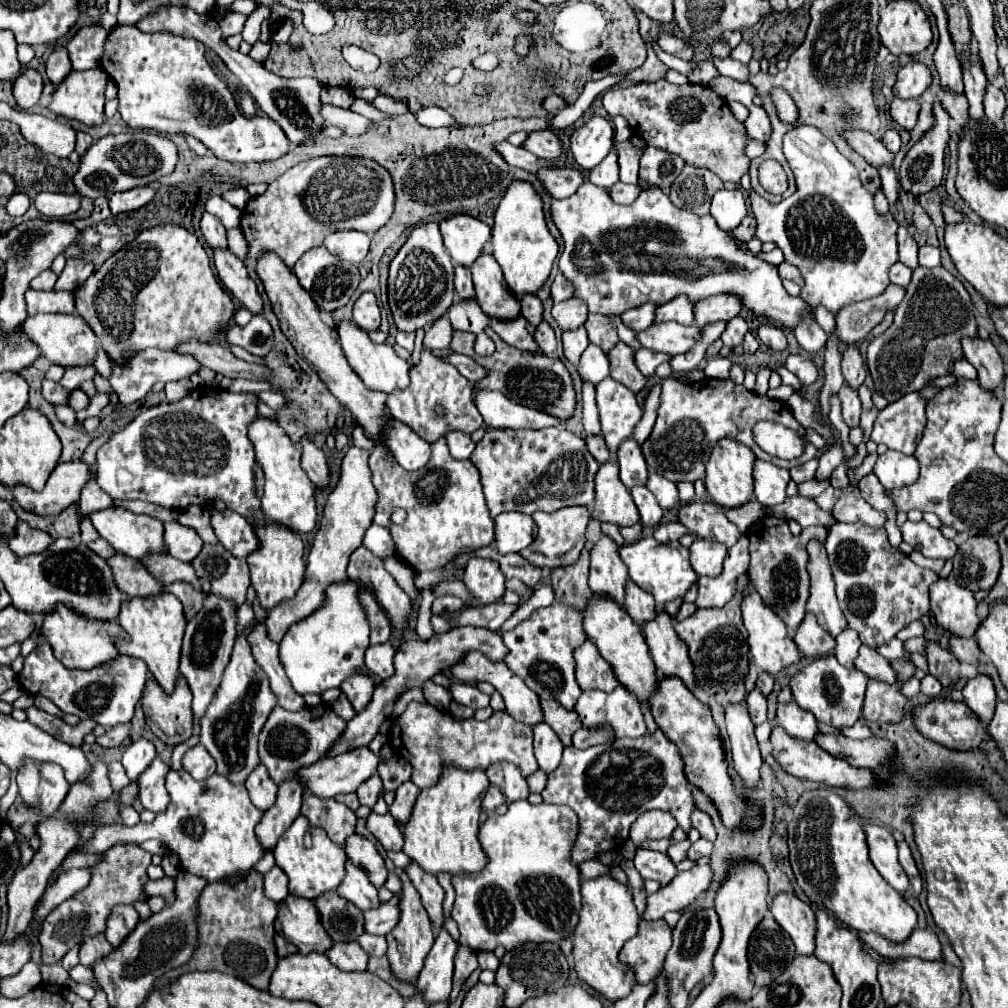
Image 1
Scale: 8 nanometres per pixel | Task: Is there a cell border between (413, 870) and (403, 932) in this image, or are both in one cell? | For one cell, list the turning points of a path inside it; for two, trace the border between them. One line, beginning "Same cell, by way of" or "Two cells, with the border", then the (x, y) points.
Two cells, with the border (404, 870), (405, 874), (410, 878), (411, 884), (414, 884), (414, 887), (418, 890), (422, 905), (426, 909), (436, 931)

